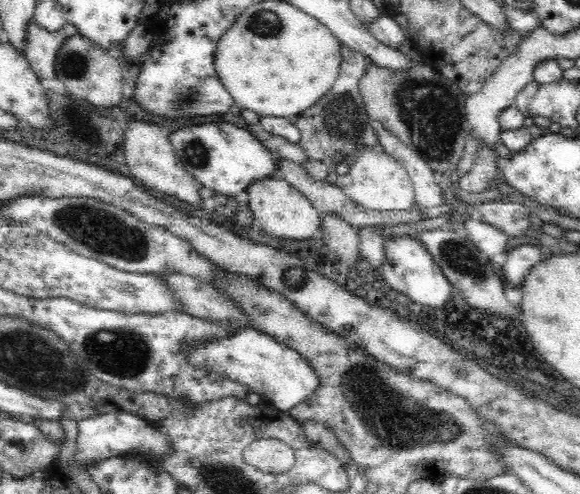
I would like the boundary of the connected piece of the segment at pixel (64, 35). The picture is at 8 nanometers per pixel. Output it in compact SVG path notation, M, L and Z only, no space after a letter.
M35 19L29 21L27 27L27 43L23 49L23 55L29 59L35 75L39 79L53 79L55 75L55 57L59 47L77 33L75 27L71 27L71 23L65 23L65 27L61 27L59 31L45 31L43 27L39 27L39 23L35 23Z

